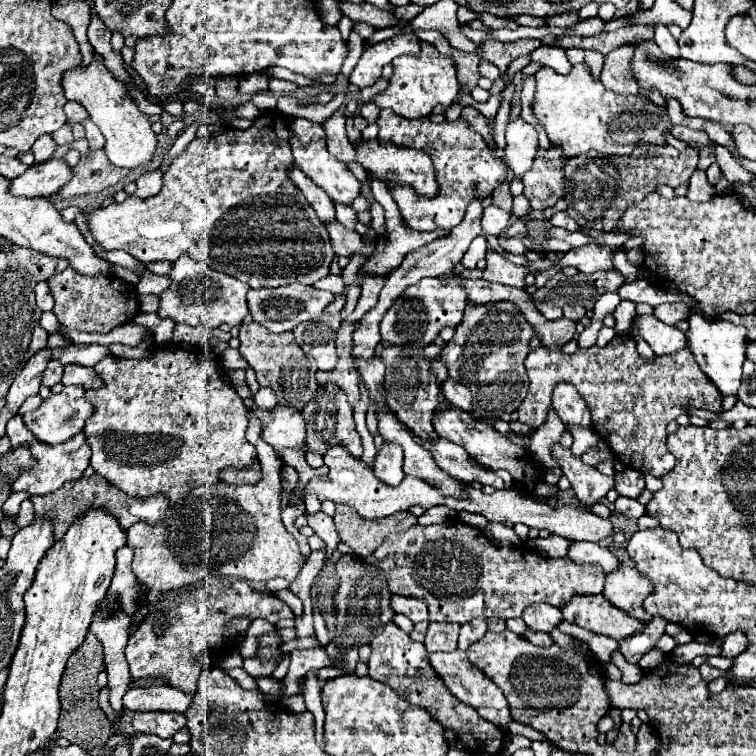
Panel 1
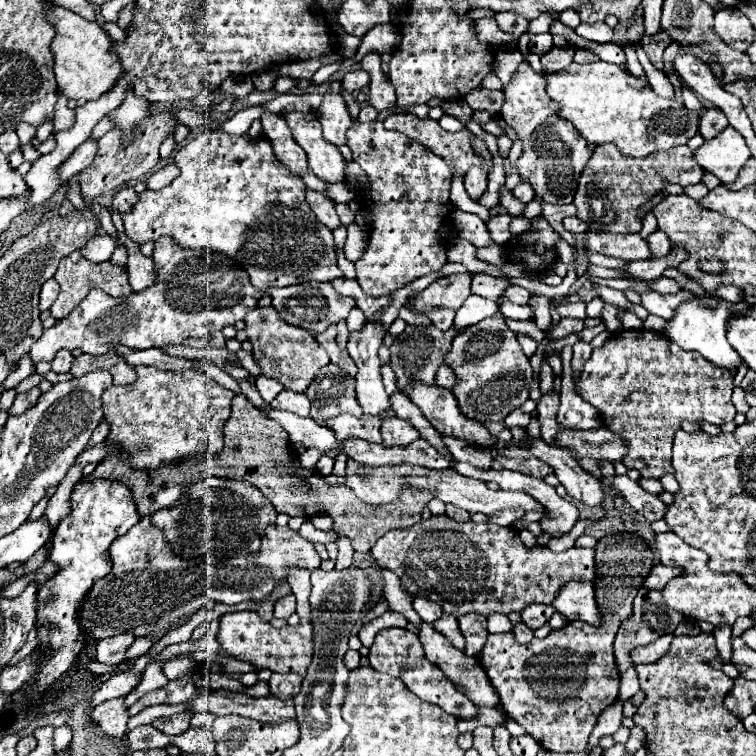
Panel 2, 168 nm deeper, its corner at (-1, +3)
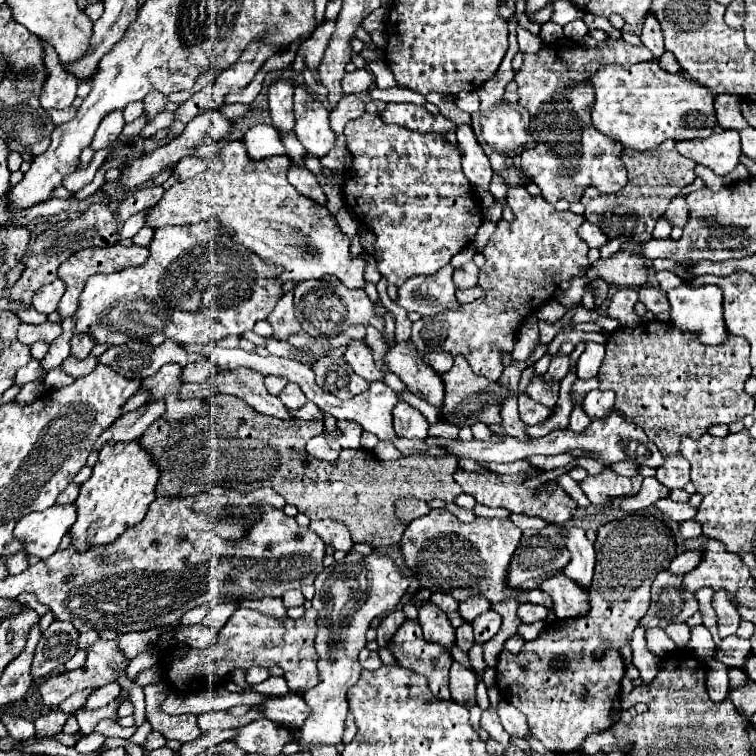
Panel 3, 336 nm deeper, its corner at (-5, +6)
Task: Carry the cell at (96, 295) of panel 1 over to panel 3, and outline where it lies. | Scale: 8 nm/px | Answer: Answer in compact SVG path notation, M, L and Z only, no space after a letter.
M112 245L112 247L92 247L92 249L84 249L74 253L68 261L64 261L58 267L58 279L62 279L66 283L66 293L58 305L58 311L62 317L70 317L72 313L76 313L78 309L78 299L80 293L88 281L88 277L96 275L96 273L114 273L114 271L122 271L126 267L138 267L148 259L148 249L140 247L140 245L132 245L132 247L122 247L122 245Z

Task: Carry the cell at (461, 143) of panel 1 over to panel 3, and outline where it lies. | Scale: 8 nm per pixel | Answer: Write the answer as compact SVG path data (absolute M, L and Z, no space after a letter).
M388 103L388 107L380 113L380 117L384 123L396 123L420 133L448 135L448 131L456 127L440 113L438 115L428 113L426 107L418 107L414 103Z

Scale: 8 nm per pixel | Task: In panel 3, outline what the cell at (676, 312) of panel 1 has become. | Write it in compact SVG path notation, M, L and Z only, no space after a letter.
M640 287L640 289L638 289L638 301L644 303L646 309L652 311L654 315L664 313L664 311L670 309L666 293L660 291L660 289L656 289L656 287Z

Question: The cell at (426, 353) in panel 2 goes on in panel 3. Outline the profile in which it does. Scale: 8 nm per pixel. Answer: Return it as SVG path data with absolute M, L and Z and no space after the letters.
M524 187L508 189L506 205L514 211L514 221L500 219L482 251L486 263L480 269L478 287L486 293L474 303L460 305L454 311L444 309L412 323L412 341L418 353L426 347L446 353L466 353L466 361L474 373L490 381L500 379L504 371L502 355L512 353L524 321L554 297L562 281L572 281L590 267L586 257L588 245L576 233L584 223L584 215L556 211L544 197L530 195Z

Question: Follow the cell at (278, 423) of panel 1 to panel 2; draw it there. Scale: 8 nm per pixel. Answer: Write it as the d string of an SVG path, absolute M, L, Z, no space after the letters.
M282 390L272 402L270 408L274 410L286 410L298 416L308 416L310 412L310 400L306 398L306 394L296 394L290 390Z

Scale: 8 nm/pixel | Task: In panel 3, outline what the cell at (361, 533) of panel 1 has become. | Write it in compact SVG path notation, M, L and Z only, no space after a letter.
M214 395L208 401L208 415L198 415L190 421L168 421L160 419L148 427L140 437L144 449L152 453L160 469L160 481L156 495L196 495L210 491L212 487L226 487L238 491L252 491L258 487L272 487L276 493L286 497L288 503L296 505L300 513L310 519L336 519L350 529L354 543L372 543L376 547L398 545L404 533L404 525L394 515L394 501L400 497L418 497L422 501L442 499L452 503L454 497L462 491L454 481L452 473L458 467L454 457L424 457L410 455L398 461L378 461L372 451L354 449L342 451L336 463L320 461L306 453L306 443L316 433L322 433L322 421L298 421L298 419L278 419L254 411L248 403L234 395Z

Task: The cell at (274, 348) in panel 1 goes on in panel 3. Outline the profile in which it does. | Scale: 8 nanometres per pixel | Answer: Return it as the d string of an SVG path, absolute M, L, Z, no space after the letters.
M288 291L276 305L276 309L270 313L268 321L274 329L274 339L278 341L286 341L286 337L294 331L300 331L300 323L294 317L294 305L292 305L292 291Z

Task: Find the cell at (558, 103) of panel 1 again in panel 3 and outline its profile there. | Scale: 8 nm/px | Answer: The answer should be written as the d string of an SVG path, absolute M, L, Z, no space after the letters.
M656 61L636 65L606 65L594 77L596 103L592 107L592 123L604 135L622 141L624 147L648 151L664 139L696 139L710 137L718 125L714 113L714 95L708 87L664 71Z

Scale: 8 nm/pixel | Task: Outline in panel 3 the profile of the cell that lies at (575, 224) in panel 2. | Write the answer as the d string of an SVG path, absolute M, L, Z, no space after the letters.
M586 221L584 225L580 225L578 235L580 235L582 241L586 241L588 247L596 247L596 249L600 249L602 245L608 243L608 237L606 237L596 225L592 225L592 223L588 223L588 221Z

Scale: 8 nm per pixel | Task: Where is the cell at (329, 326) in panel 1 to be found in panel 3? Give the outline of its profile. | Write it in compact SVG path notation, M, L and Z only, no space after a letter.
M352 341L350 347L348 347L348 351L346 351L346 355L344 355L344 359L352 365L352 369L354 369L356 375L364 377L370 383L372 381L382 381L384 375L386 375L382 369L378 369L374 365L372 351L364 345L364 341Z

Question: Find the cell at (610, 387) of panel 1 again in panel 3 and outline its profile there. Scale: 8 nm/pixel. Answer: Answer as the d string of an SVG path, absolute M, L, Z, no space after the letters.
M654 319L640 323L636 329L618 327L614 333L610 333L598 379L600 389L612 389L616 393L616 409L620 409L620 413L624 413L628 421L636 421L636 425L640 425L664 453L666 461L664 467L656 469L656 479L668 489L678 489L690 481L688 459L684 459L680 453L682 439L702 437L708 427L742 421L754 411L754 399L744 391L744 383L750 377L750 371L750 343L744 337L728 333L724 343L712 347L700 343L696 333L682 331L676 325Z

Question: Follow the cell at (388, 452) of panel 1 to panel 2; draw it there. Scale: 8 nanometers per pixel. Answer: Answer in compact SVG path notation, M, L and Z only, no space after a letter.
M390 418L382 422L382 446L390 448L390 446L408 446L410 442L414 442L416 438L420 438L420 434L412 428L412 424L400 420L400 418Z

